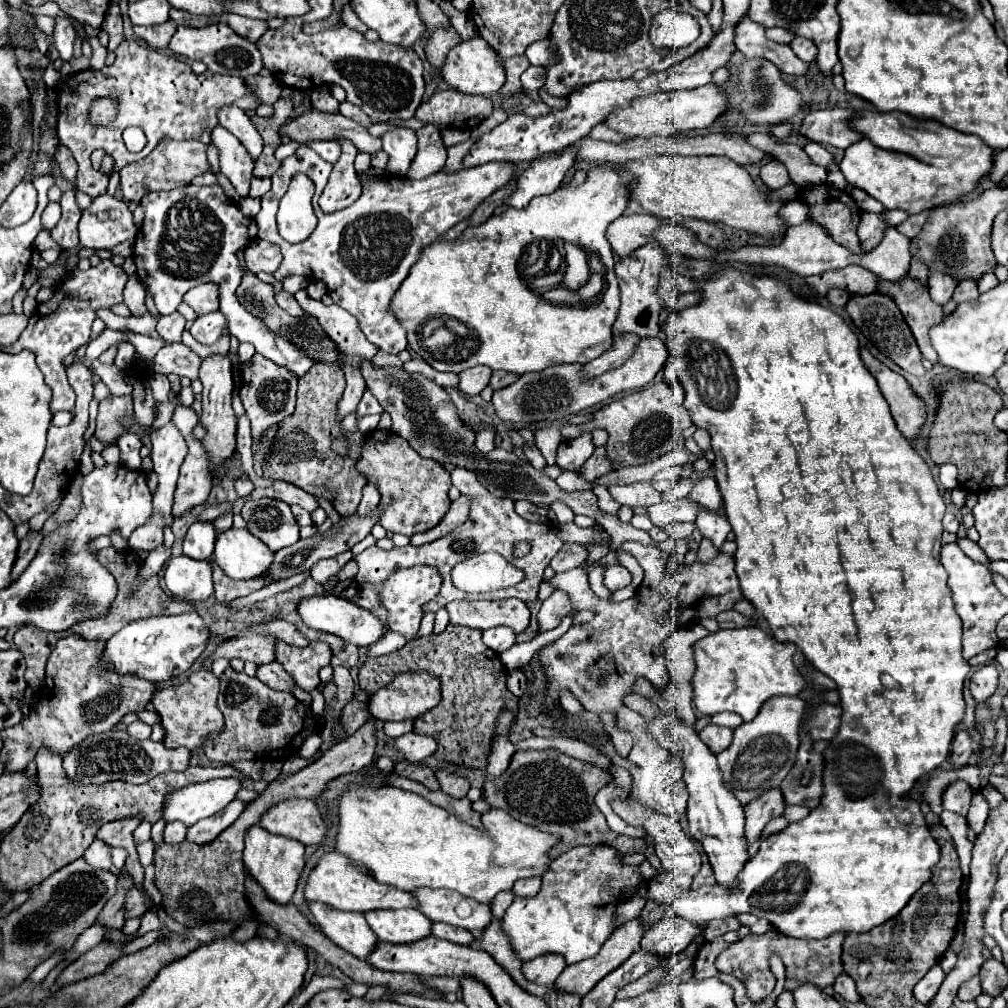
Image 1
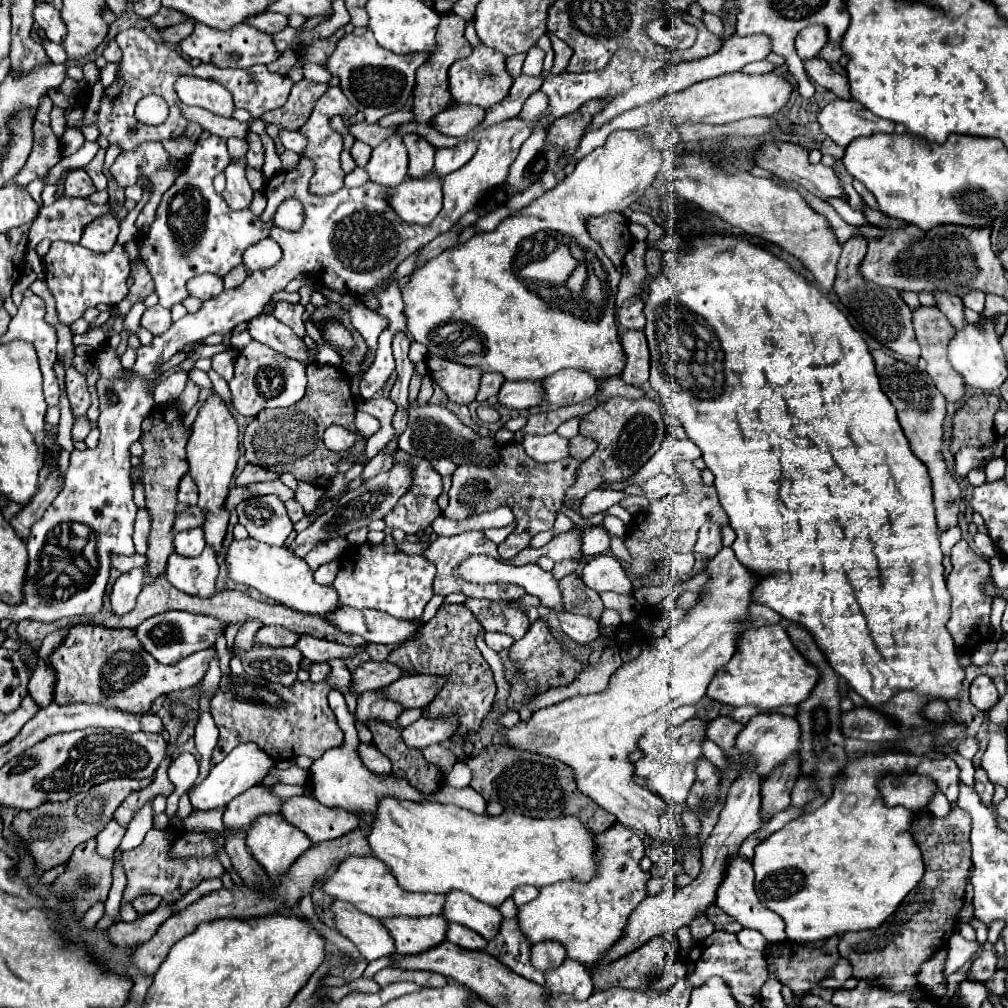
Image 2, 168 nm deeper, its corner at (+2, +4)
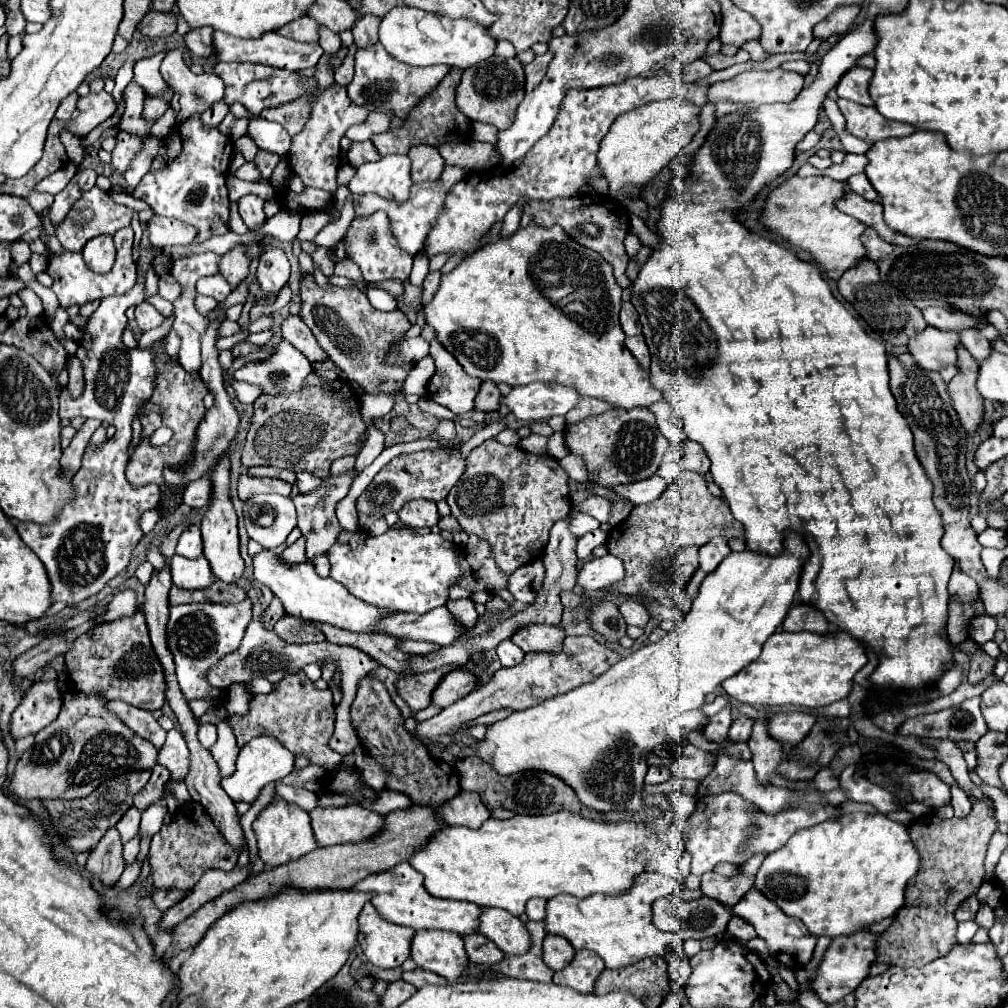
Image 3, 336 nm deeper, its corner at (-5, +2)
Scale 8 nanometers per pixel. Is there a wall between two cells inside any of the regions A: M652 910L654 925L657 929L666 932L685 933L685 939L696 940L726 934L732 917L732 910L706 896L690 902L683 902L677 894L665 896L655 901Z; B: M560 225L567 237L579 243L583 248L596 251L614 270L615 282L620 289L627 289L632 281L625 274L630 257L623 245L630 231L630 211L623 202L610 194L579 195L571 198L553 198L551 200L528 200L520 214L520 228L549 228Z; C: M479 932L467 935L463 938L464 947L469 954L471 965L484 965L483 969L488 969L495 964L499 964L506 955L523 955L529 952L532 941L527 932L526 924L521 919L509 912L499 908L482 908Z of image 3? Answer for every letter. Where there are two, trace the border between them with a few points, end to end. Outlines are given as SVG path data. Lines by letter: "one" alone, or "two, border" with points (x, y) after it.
A: one
B: one
C: two, border (479, 933), (484, 934), (505, 956)

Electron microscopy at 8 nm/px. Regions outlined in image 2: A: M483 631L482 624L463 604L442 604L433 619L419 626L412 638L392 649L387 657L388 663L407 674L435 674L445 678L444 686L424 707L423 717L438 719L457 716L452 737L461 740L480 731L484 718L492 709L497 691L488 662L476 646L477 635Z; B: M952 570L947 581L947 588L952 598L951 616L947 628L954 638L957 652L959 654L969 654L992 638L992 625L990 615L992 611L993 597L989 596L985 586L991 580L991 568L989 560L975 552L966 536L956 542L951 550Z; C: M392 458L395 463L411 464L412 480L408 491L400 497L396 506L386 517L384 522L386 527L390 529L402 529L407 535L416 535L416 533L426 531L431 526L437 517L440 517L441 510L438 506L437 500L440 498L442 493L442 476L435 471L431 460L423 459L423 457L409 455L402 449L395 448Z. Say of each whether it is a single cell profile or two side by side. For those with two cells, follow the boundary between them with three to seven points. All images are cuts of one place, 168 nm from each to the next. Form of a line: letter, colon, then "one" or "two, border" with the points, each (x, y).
A: one
B: one
C: one

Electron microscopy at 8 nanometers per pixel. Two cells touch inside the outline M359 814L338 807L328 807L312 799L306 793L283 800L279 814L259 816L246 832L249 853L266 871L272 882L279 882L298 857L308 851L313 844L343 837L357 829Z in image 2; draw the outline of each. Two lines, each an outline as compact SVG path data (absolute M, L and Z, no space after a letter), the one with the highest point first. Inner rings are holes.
M306 793L283 800L281 818L310 838L313 844L343 837L357 829L359 814L338 807L328 807Z
M264 814L253 821L250 830L246 832L246 845L255 861L264 868L270 880L275 883L279 882L298 857L308 851L313 843L300 829L285 822L280 814Z

